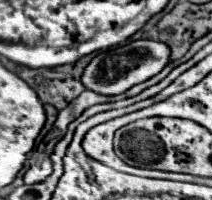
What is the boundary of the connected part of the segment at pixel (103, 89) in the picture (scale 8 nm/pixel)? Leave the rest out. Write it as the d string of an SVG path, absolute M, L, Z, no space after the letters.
M152 39L130 41L126 45L112 47L108 51L94 55L94 59L86 65L86 69L82 73L82 85L100 95L108 95L108 97L120 95L120 93L128 91L132 85L142 83L142 81L154 77L156 73L160 73L168 65L168 61L170 61L170 49L164 43L152 41Z

